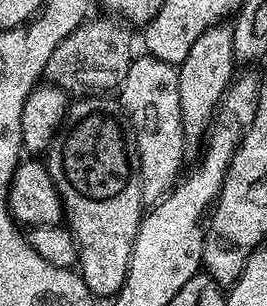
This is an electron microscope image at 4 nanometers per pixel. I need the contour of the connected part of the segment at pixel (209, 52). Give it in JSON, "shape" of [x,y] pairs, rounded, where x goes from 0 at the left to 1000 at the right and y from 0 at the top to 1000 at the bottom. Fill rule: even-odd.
{"shape":[[[794,75],[760,95],[704,141],[700,173],[667,199],[663,307],[678,340],[678,399],[685,402],[685,454],[757,461],[839,301],[869,271],[865,232],[880,222],[888,186],[869,163],[865,95],[846,75]]]}

